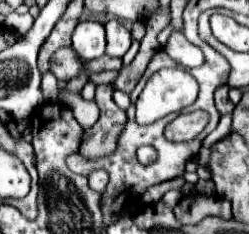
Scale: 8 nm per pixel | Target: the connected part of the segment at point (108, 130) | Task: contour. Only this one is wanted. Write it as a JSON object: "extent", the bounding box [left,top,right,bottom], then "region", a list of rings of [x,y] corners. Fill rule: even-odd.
{"extent":[80,85,126,157],"region":[[[112,85],[96,87],[96,105],[100,107],[100,119],[94,127],[84,131],[80,153],[86,157],[102,157],[108,155],[116,147],[118,133],[124,129],[126,113],[116,107],[112,101]]]}

